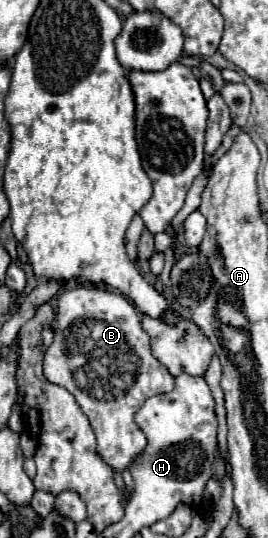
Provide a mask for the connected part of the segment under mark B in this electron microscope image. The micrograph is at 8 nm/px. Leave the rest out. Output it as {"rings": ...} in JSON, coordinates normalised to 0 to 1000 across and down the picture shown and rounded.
{"rings":[[[261,533],[246,537],[216,556],[216,578],[209,578],[209,626],[194,641],[172,649],[164,664],[164,697],[179,708],[254,723],[313,771],[336,783],[336,794],[358,809],[358,835],[381,857],[433,879],[455,879],[485,868],[500,849],[530,842],[545,831],[545,809],[530,797],[515,797],[500,783],[500,768],[537,753],[537,745],[590,730],[627,730],[649,723],[649,701],[634,690],[575,664],[560,649],[560,623],[530,612],[522,589],[500,574],[500,567],[463,552],[433,548],[366,533]]]}

